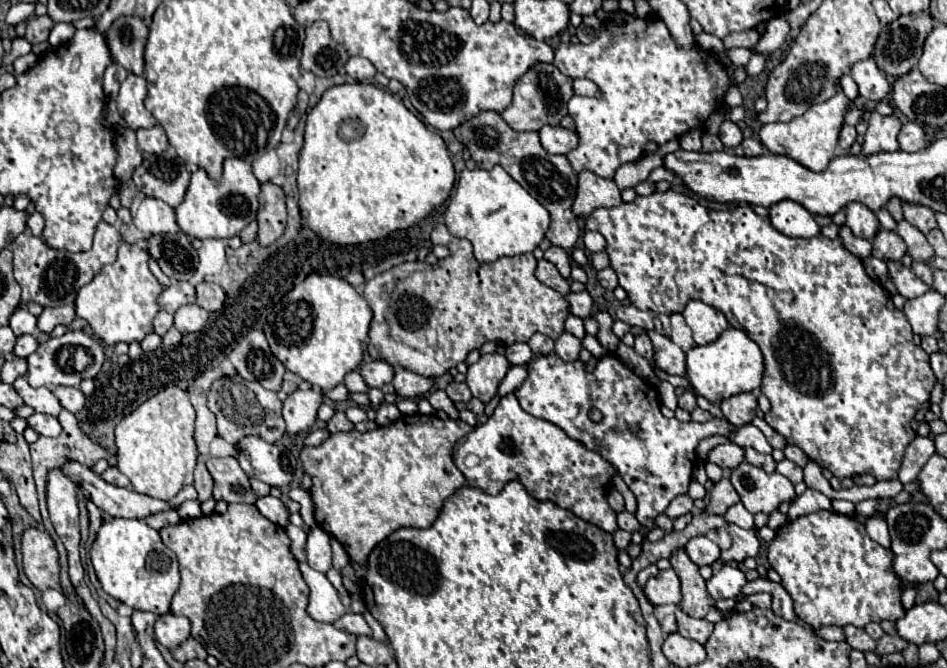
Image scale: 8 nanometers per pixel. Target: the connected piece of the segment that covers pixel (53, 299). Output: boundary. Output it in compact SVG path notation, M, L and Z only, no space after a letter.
M106 221L98 223L92 249L82 253L52 249L48 247L48 243L44 243L42 237L20 233L10 243L10 251L14 253L14 277L22 285L22 305L30 301L40 303L42 307L58 307L58 305L74 303L80 287L90 283L92 277L100 271L100 267L116 261L120 243L122 243L120 231Z

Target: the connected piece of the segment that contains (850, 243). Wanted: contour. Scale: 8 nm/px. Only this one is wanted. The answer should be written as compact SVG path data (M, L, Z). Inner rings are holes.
M846 225L840 227L839 235L843 241L844 246L853 255L861 259L865 259L867 256L871 256L872 244L870 241L861 237L856 237L850 228Z

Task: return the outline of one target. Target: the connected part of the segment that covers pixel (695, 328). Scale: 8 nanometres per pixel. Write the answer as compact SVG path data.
M692 299L684 311L682 311L688 327L694 333L694 341L696 345L708 345L714 339L718 339L718 335L728 329L728 319L724 313L716 311L712 305L700 303L696 299Z

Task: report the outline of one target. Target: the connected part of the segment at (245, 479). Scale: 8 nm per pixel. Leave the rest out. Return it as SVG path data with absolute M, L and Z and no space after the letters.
M222 457L206 461L206 467L214 479L212 497L226 503L256 503L258 495L250 485L250 477L238 465L236 457Z

